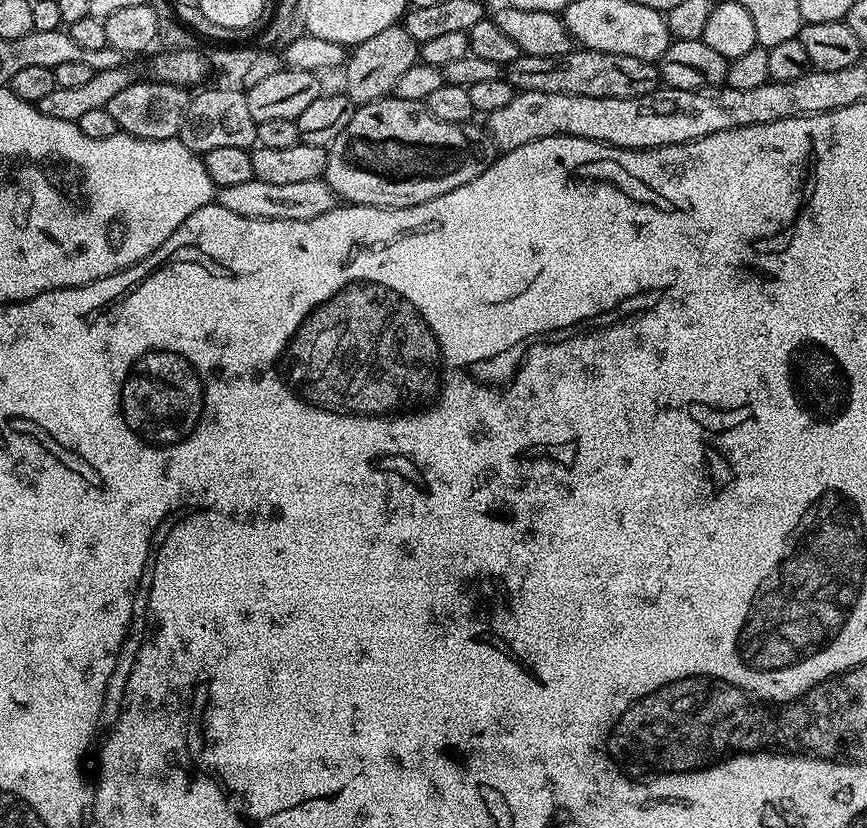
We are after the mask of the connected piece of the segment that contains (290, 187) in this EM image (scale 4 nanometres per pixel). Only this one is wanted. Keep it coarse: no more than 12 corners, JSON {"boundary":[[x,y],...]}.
{"boundary":[[323,178],[219,189],[242,218],[310,222],[338,204]]}

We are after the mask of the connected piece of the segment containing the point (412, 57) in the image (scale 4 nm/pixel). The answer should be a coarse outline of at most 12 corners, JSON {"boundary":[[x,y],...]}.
{"boundary":[[403,23],[355,45],[343,65],[353,105],[395,93],[418,63]]}

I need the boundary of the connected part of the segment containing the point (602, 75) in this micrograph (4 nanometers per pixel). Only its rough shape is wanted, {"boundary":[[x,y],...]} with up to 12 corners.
{"boundary":[[581,47],[521,54],[522,92],[638,98],[662,84],[651,60]]}

